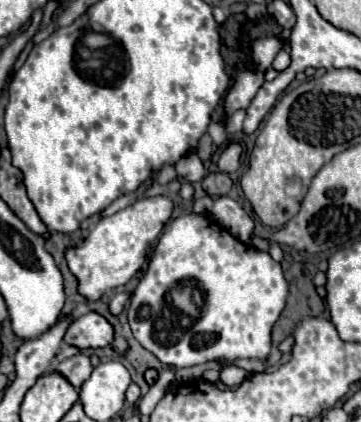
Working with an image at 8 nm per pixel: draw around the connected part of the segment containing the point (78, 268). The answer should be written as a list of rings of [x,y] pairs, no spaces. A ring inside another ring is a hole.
[[[167,194],[137,200],[109,218],[101,218],[87,234],[85,242],[67,250],[69,270],[79,280],[79,294],[87,300],[99,300],[107,290],[123,286],[143,266],[147,250],[162,234],[173,212],[173,200]]]

